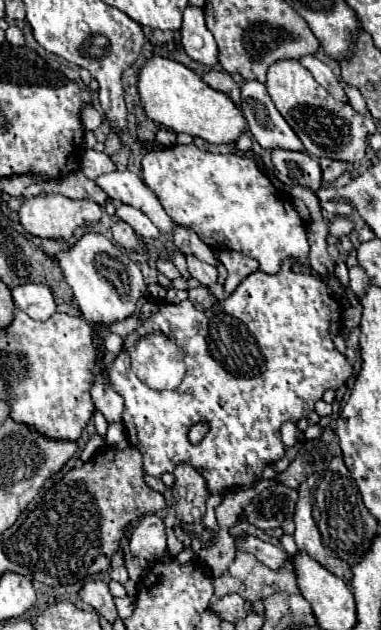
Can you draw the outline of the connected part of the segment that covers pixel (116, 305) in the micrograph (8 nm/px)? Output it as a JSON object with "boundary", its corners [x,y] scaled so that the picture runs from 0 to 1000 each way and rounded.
{"boundary":[[[228,370],[218,373],[197,392],[181,398],[160,398],[144,405],[155,414],[171,446],[197,465],[197,478],[213,490],[213,500],[244,519],[286,519],[307,510],[328,510],[360,494],[360,481],[381,465],[381,446],[365,424],[323,402],[302,386],[291,386],[276,373]]]}

